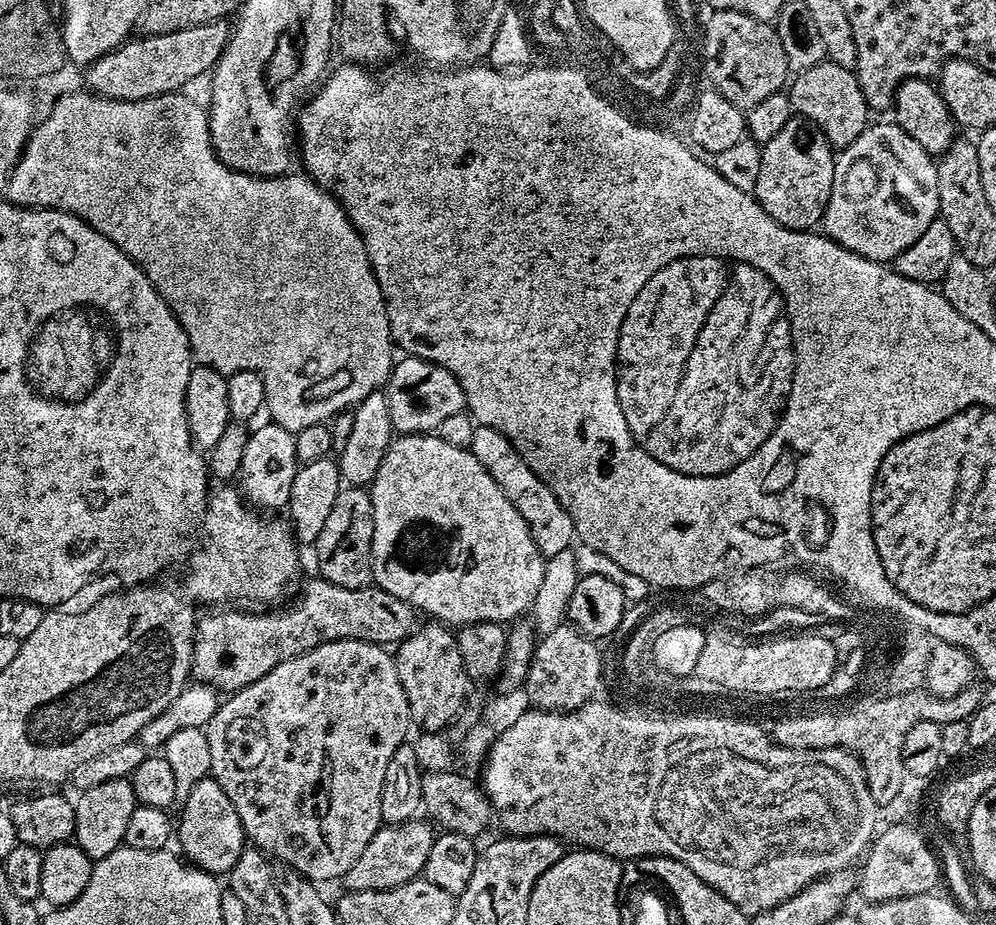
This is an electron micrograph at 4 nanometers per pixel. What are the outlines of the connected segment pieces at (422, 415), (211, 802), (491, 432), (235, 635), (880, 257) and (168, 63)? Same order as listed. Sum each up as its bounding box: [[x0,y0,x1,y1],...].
[[386,356,462,436],[178,778,246,878],[470,427,577,557],[192,576,417,694],[822,122,941,266],[88,19,230,102]]

